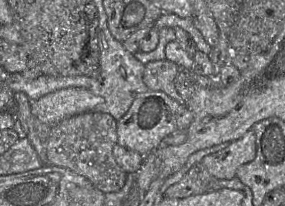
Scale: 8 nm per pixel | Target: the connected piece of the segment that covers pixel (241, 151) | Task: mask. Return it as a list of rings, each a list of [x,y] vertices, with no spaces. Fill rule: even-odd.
[[[250,129],[225,149],[204,157],[201,163],[216,179],[229,180],[236,176],[236,171],[241,165],[253,161],[255,156],[256,137]]]

